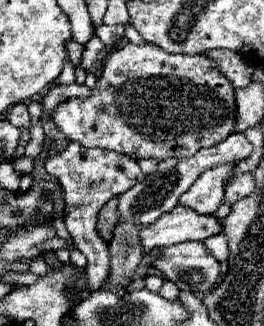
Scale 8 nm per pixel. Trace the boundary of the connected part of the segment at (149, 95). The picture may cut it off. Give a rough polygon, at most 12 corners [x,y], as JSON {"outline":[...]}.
{"outline":[[124,42],[88,98],[54,108],[72,142],[186,158],[236,126],[206,54]]}

